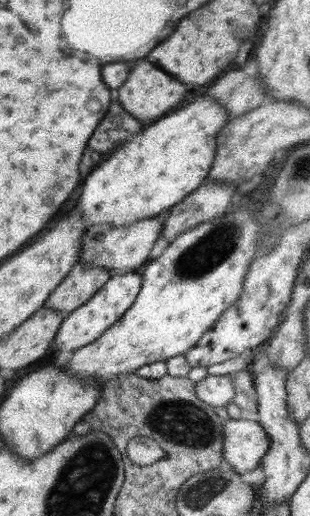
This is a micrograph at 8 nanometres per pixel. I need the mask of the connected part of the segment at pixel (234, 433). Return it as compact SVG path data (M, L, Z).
M229 418L223 426L224 459L235 473L244 474L260 465L270 441L257 421Z

